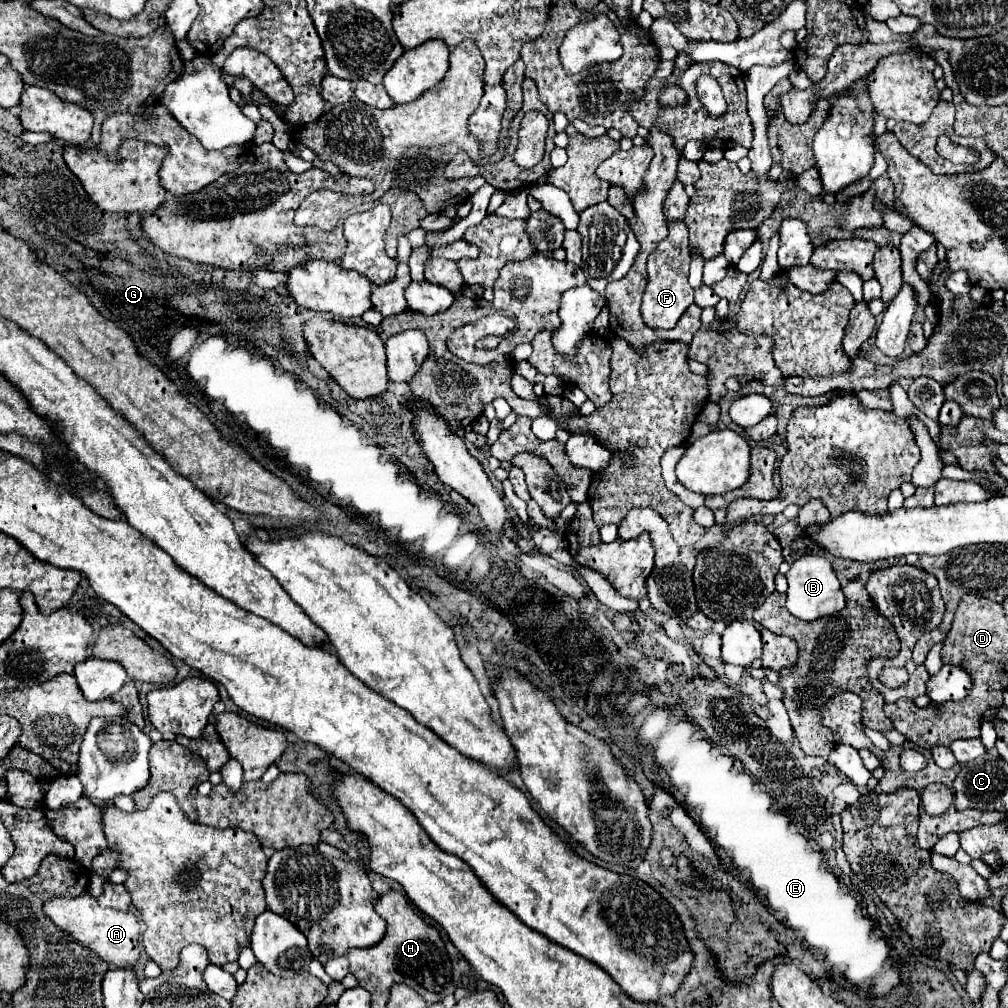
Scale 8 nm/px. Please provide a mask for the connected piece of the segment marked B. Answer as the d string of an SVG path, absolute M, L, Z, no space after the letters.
M805 554L795 560L787 572L787 610L799 620L817 620L829 614L837 614L845 608L845 596L841 592L841 584L829 564L827 558Z

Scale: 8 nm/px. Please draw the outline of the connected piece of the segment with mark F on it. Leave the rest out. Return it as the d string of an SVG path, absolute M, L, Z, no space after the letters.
M667 222L669 226L669 236L661 242L661 246L655 250L655 254L649 256L647 262L647 272L649 272L649 282L643 292L643 304L641 304L641 316L643 322L649 328L675 328L677 320L683 316L683 312L693 304L693 288L687 282L689 276L689 230L685 222Z

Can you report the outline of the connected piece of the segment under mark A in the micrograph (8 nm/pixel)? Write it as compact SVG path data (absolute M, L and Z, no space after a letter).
M85 892L77 898L53 898L45 902L45 914L67 934L71 934L77 942L97 952L105 962L117 968L133 968L139 962L143 946L139 942L139 920L127 910L101 908L97 900Z

